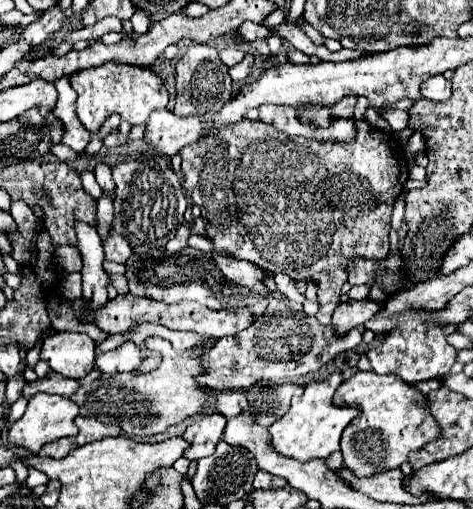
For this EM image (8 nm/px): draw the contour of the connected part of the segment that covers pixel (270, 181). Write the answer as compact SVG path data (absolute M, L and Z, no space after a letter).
M359 97L355 120L357 137L351 143L315 141L305 137L297 137L295 141L273 127L269 127L265 135L265 127L259 131L257 123L245 119L237 125L213 129L213 133L207 133L201 141L195 141L179 151L183 159L181 171L185 179L185 193L195 205L201 207L205 229L215 247L219 251L229 251L237 259L253 261L271 275L285 273L291 279L317 279L317 302L320 307L317 319L323 325L331 323L333 309L339 303L341 287L347 279L343 267L351 255L379 259L387 257L393 203L401 195L409 177L409 163L403 145L393 135L383 135L365 119L369 106L366 97Z

